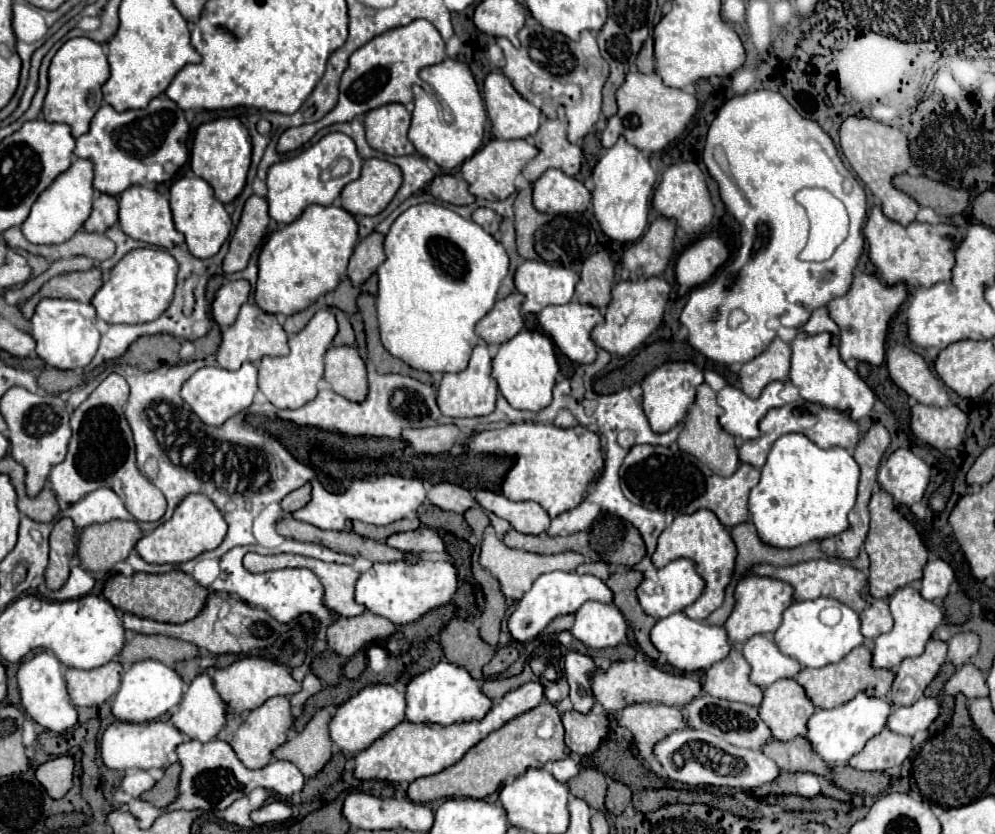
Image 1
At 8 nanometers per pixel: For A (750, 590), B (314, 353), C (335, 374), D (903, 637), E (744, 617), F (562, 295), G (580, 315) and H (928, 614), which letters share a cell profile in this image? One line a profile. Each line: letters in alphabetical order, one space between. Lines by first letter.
A E
B
C
D H
F
G

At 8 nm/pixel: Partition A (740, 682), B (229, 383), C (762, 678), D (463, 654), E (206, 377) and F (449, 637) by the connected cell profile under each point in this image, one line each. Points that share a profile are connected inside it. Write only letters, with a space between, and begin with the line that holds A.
A
B E
C
D F

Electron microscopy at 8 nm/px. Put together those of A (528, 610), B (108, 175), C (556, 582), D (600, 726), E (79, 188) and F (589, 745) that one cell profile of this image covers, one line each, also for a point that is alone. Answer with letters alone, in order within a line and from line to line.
A C
B
D F
E

